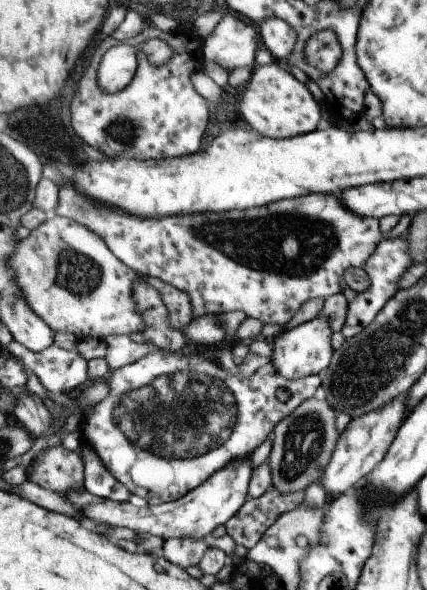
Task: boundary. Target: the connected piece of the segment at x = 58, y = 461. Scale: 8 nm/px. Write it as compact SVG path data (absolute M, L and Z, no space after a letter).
M61 444L39 451L26 473L29 481L60 494L86 489L83 455L78 450L66 450Z

